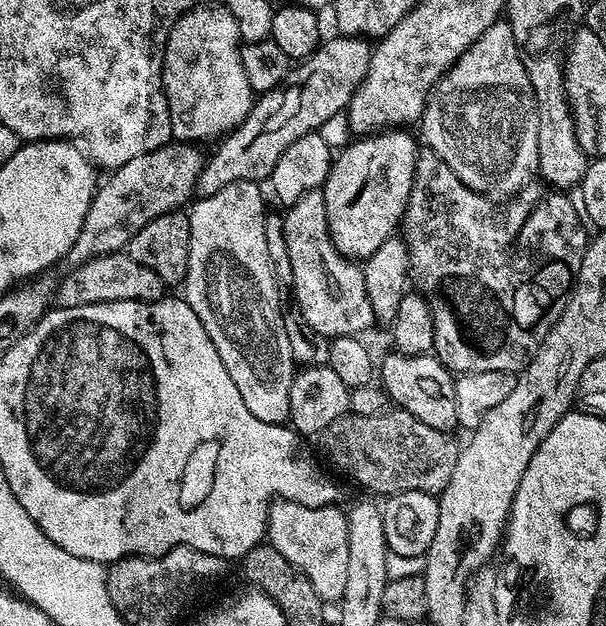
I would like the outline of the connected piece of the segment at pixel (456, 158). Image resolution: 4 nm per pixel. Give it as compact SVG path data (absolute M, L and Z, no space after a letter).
M509 22L493 23L443 75L431 91L420 120L425 146L446 162L463 185L480 195L513 197L538 171L536 97L522 57Z

